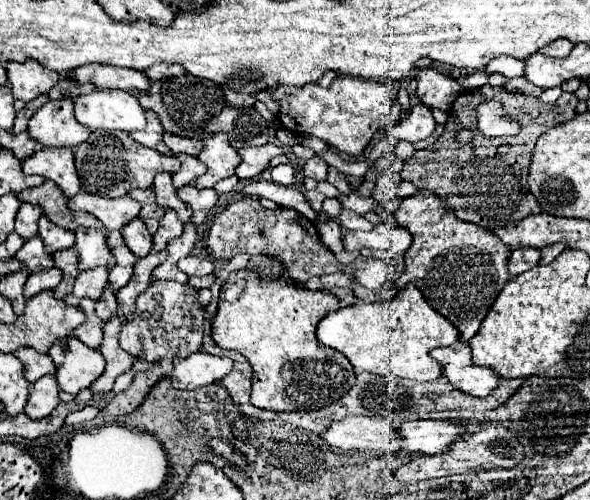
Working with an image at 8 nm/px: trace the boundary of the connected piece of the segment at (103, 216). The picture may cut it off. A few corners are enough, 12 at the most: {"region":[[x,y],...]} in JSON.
{"region":[[78,193],[72,211],[98,217],[106,229],[122,229],[140,215],[130,197],[104,199]]}

